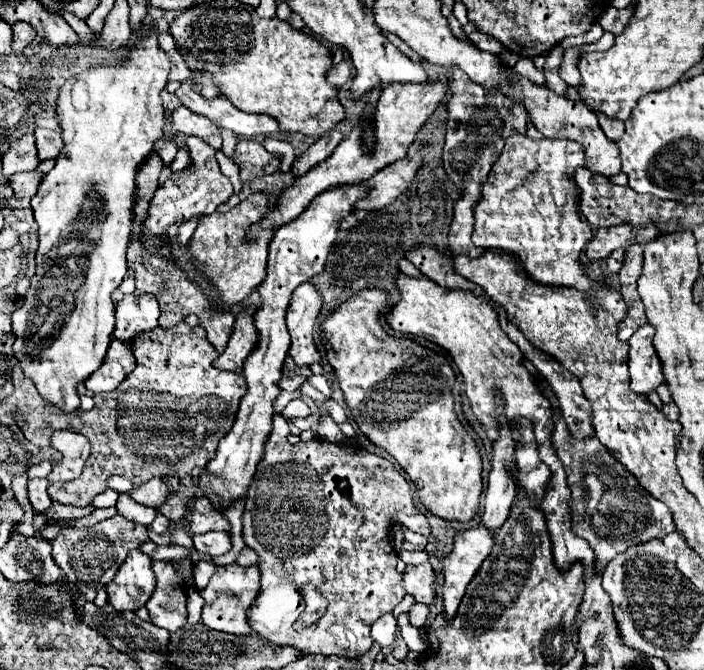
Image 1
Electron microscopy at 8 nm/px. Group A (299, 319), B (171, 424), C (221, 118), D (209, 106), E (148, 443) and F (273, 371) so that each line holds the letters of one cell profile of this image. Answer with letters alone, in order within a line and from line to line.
A
B E
C D
F

